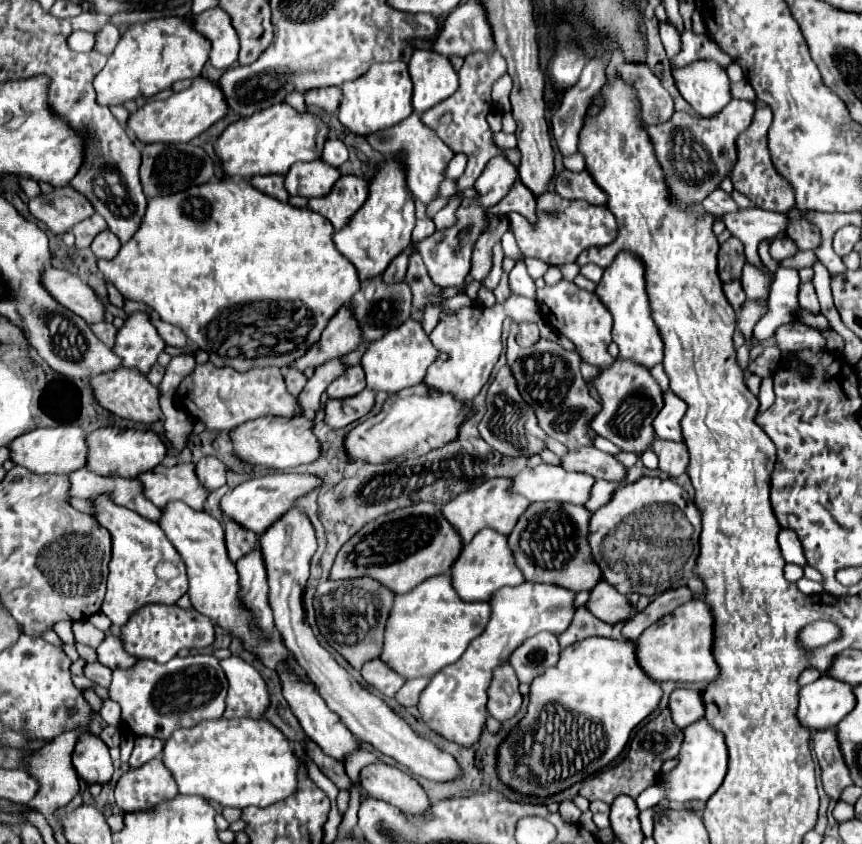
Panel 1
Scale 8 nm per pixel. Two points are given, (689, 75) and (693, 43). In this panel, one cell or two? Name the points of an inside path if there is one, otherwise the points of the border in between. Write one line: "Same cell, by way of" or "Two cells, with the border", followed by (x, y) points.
Two cells, with the border (674, 68), (684, 68), (684, 66), (693, 65), (693, 63), (697, 61), (714, 61), (723, 69), (726, 69)

